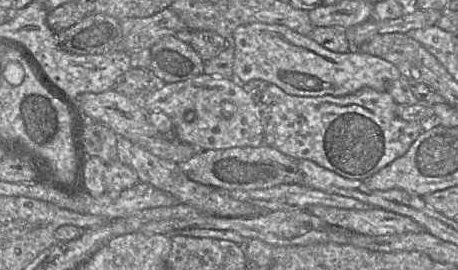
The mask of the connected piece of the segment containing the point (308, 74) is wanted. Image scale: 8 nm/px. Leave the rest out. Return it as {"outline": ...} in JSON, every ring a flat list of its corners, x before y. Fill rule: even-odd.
{"outline":[[251,23,239,26,233,32,231,44,234,47,233,78,238,83,242,85,260,79,278,86,289,95,345,96,363,88,384,92,392,81,402,76,394,64,380,57,363,50,333,52,310,37,279,24]]}

